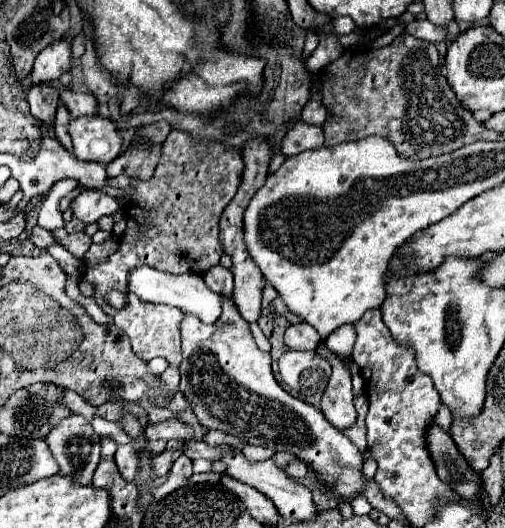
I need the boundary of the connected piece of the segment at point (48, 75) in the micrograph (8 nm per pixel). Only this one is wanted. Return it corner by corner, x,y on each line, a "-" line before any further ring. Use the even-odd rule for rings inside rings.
69,40
51,42
51,46
43,48
37,58
31,72
33,82
55,82
59,76
63,76
71,68
73,56
71,56
71,44

